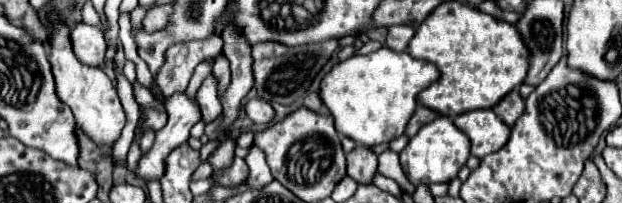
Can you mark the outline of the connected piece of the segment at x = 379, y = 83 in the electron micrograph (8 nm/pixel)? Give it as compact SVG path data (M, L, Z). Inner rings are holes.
M380 47L366 57L350 57L332 67L332 71L322 79L320 97L322 103L334 117L336 131L354 139L358 145L378 145L390 143L404 133L416 109L416 97L428 85L440 79L436 65L428 61L418 61L410 53L396 53L394 49Z

